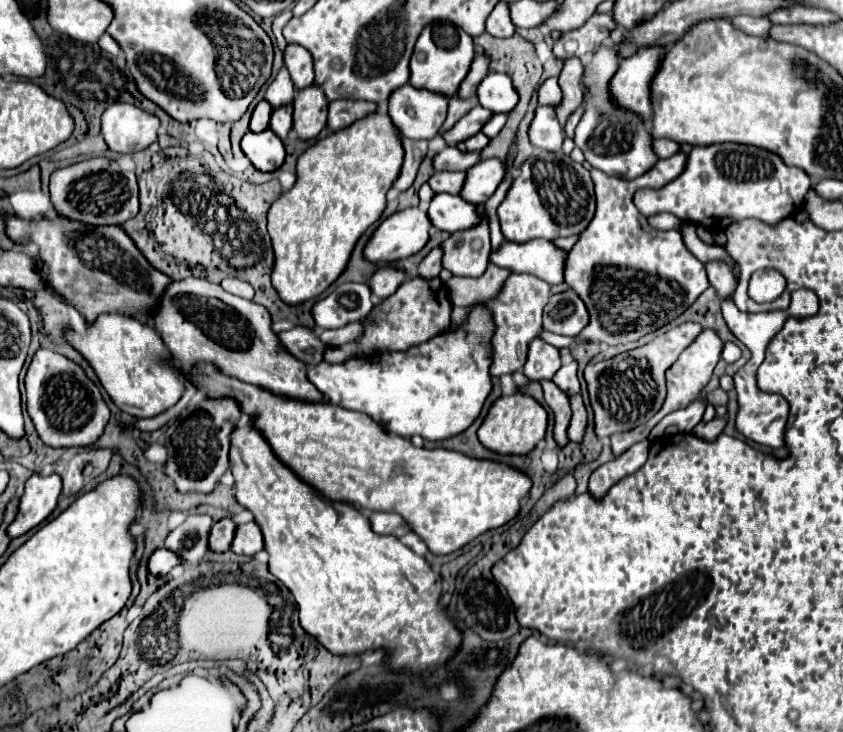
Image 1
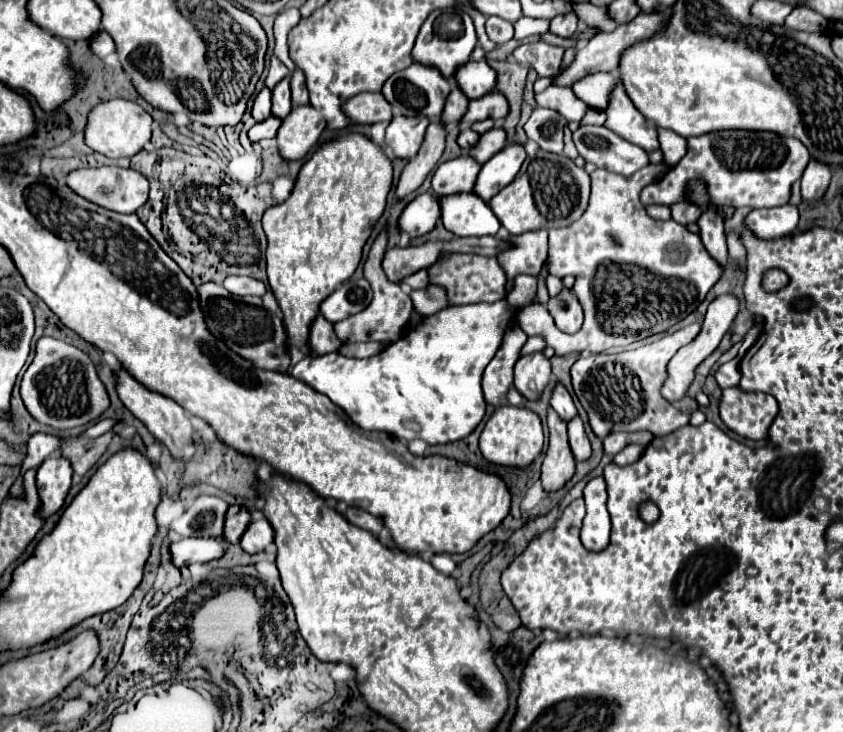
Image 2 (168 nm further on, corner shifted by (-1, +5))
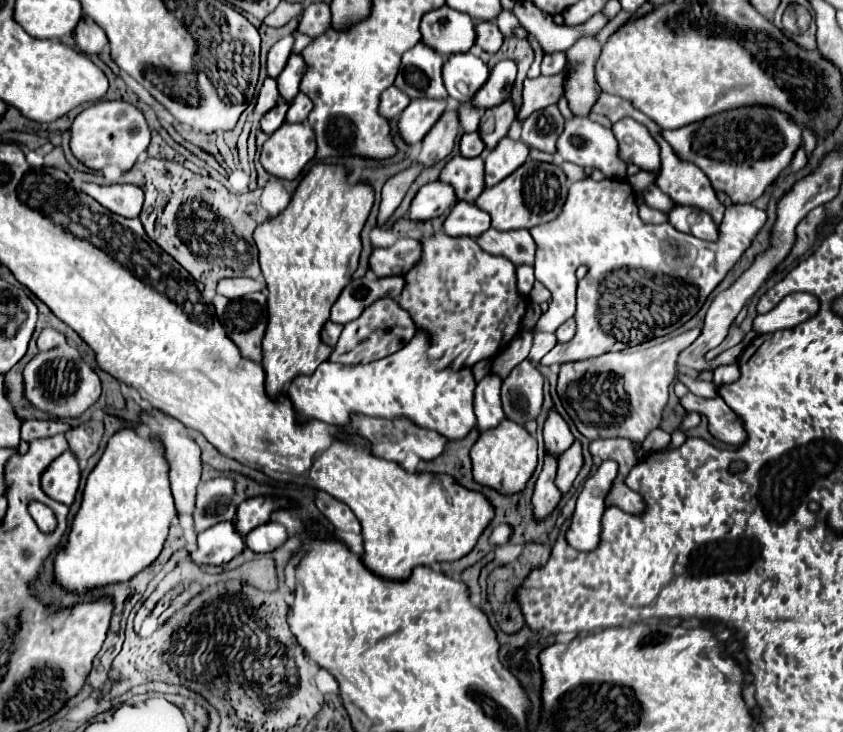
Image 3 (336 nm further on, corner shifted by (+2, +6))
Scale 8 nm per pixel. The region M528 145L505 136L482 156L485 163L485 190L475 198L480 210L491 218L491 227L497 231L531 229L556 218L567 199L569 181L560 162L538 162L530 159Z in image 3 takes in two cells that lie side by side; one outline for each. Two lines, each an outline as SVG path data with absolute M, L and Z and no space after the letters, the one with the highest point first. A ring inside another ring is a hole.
M505 136L488 153L482 156L485 163L485 187L494 186L512 175L527 159L530 149L520 140Z
M527 159L512 175L494 186L485 187L473 204L491 218L491 227L497 231L531 229L556 218L567 199L569 181L560 162L538 162Z

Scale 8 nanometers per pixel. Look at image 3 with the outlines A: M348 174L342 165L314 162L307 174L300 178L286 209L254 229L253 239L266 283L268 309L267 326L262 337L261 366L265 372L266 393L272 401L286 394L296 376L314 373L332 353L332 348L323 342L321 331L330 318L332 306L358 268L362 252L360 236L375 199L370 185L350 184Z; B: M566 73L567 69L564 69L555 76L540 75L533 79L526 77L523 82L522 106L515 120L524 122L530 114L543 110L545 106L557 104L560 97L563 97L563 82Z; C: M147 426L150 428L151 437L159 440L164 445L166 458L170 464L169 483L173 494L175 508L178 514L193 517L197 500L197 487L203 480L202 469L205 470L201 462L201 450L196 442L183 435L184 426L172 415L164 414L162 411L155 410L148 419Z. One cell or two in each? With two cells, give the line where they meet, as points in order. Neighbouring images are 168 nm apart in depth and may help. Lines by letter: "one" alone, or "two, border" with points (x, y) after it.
A: one
B: one
C: one

